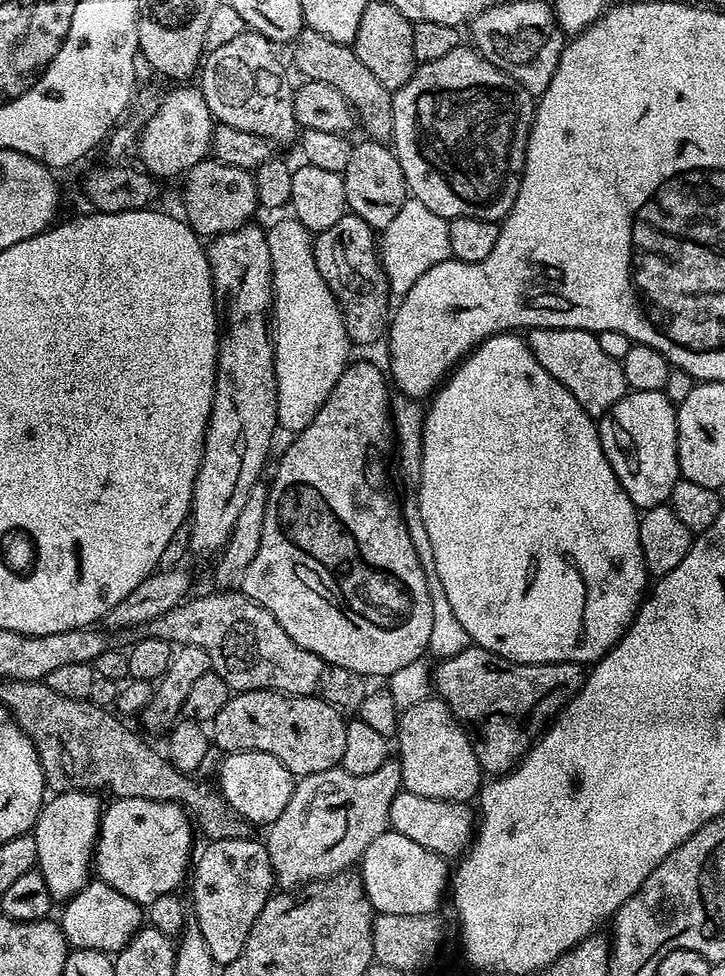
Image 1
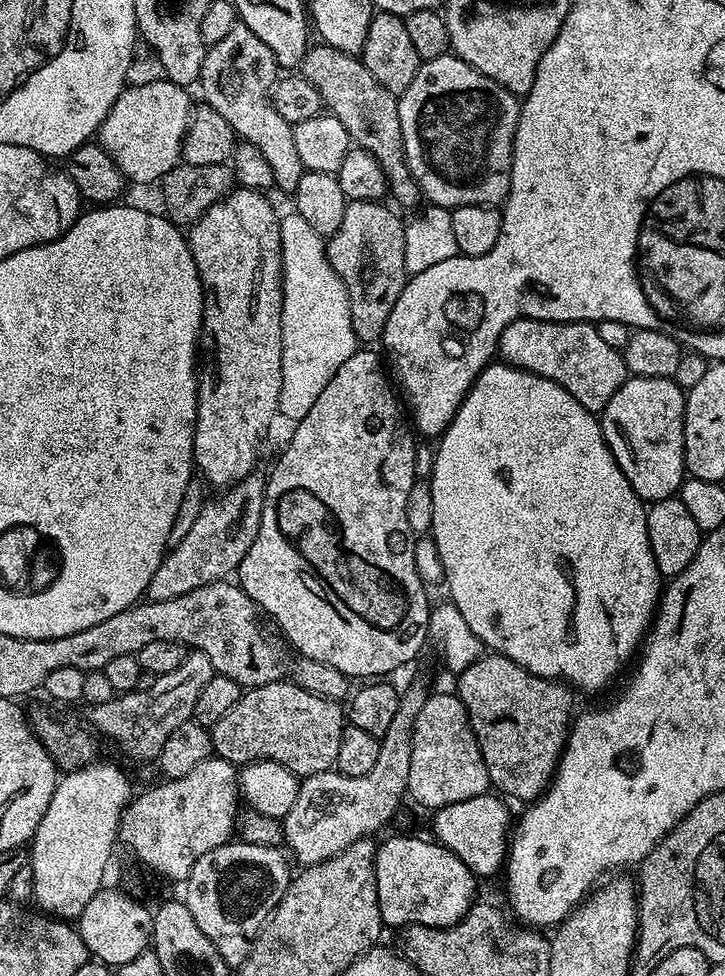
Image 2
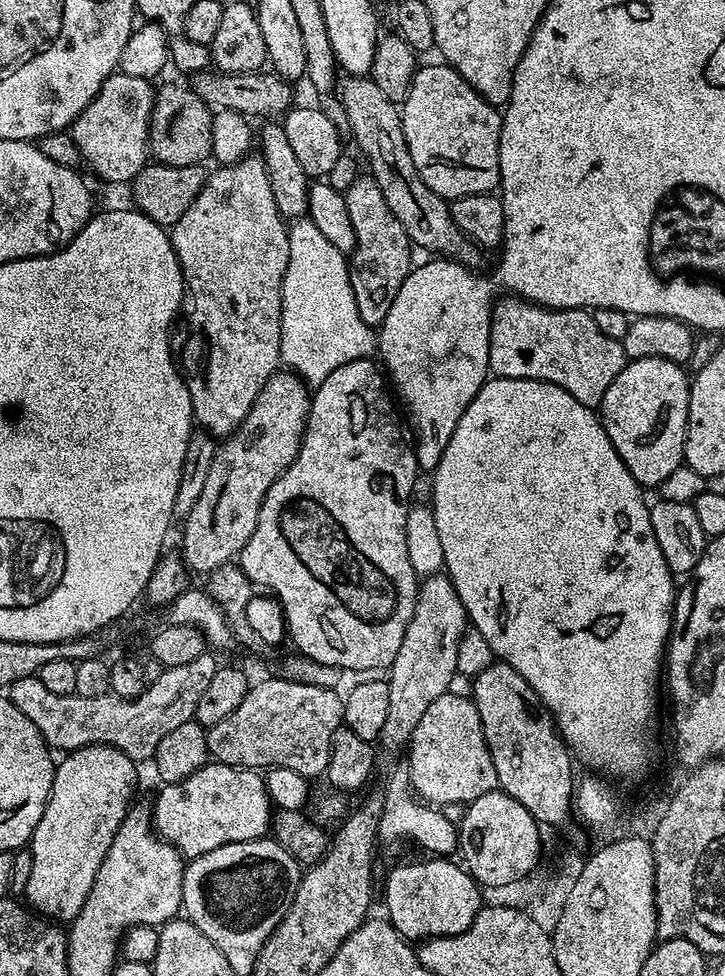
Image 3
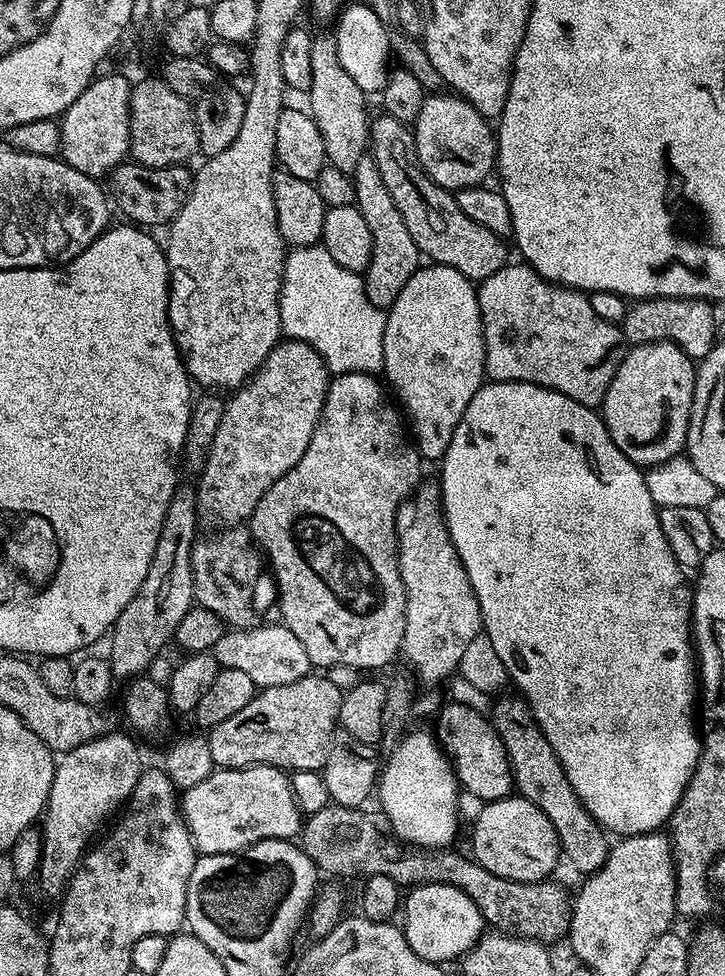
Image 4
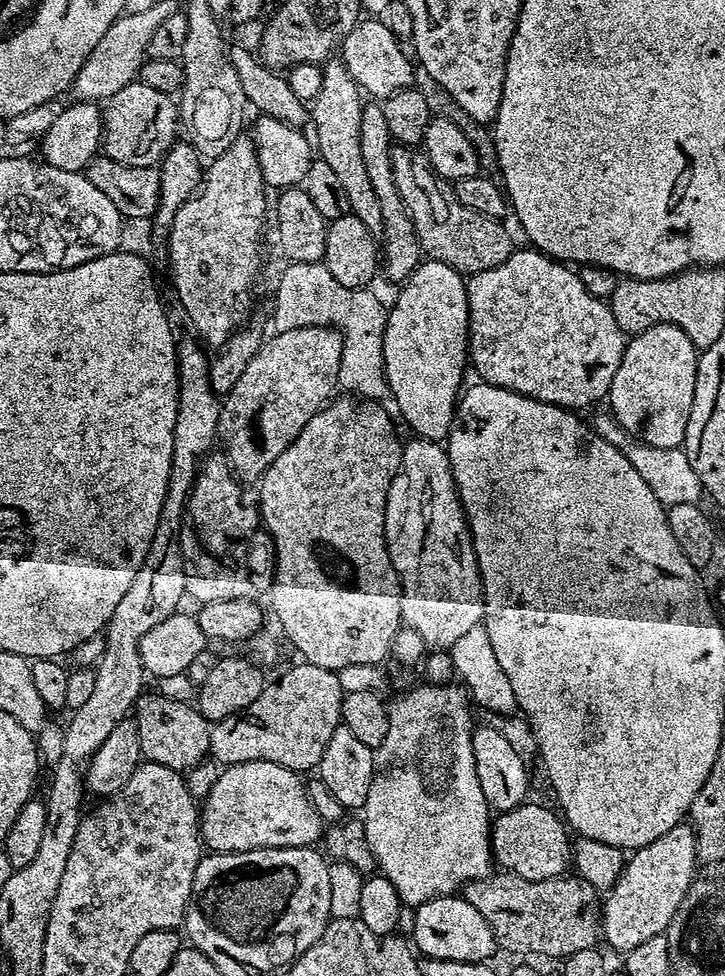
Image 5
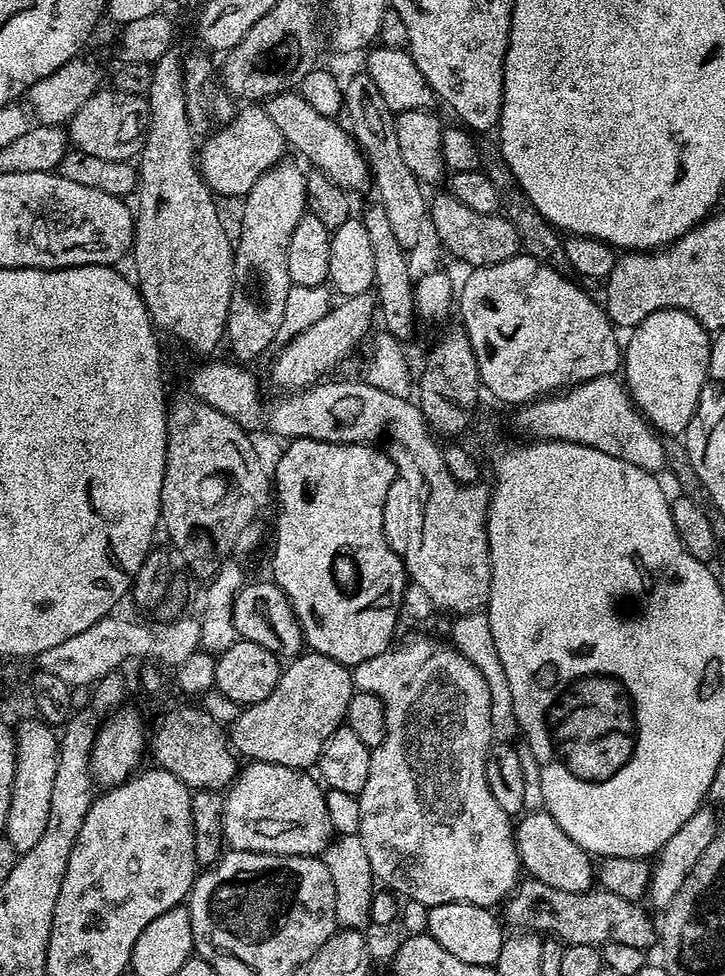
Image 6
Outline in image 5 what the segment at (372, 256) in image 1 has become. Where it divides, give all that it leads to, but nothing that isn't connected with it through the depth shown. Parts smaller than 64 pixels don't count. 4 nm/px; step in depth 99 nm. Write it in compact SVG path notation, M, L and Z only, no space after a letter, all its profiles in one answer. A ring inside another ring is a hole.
M376 102L365 103L362 114L362 159L366 165L366 174L370 178L370 186L374 186L374 194L378 194L378 206L382 206L384 235L382 237L382 272L392 280L403 282L422 263L422 253L418 234L414 230L414 222L394 182L392 169L392 150L394 141L390 134L390 126L386 126L386 114L383 107Z

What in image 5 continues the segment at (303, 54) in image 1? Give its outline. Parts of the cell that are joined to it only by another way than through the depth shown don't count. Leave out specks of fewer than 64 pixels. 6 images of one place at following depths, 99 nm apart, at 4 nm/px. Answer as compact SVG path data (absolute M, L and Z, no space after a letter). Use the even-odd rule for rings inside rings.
M393 147L392 169L395 185L398 186L400 197L414 222L420 251L427 259L442 262L453 268L457 274L471 274L482 270L494 270L494 266L502 266L502 262L506 262L506 258L512 256L514 251L512 236L503 228L505 225L486 214L478 214L478 210L470 210L470 206L462 206L462 202L458 202L456 197L455 187L436 175L432 171L432 165L429 164L427 156L421 154L415 147Z

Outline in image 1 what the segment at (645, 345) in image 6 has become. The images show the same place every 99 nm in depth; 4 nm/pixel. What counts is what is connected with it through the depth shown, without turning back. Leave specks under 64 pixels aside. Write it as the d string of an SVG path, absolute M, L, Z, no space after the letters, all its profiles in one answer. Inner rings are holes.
M654 390L627 391L624 397L604 416L599 417L602 450L618 478L622 490L638 510L668 504L677 480L681 479L678 466L677 405L667 394Z

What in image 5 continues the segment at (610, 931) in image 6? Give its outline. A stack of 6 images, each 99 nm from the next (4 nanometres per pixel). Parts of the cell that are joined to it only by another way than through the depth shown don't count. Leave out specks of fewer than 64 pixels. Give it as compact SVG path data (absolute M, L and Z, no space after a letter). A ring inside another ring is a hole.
M496 870L483 880L472 880L464 885L462 895L470 902L470 906L478 910L478 914L482 914L482 918L486 918L497 945L503 951L505 948L508 952L521 952L524 958L528 958L531 952L557 958L578 954L578 950L597 947L602 936L601 897L594 886L575 874L555 876L549 880L531 880L513 872Z

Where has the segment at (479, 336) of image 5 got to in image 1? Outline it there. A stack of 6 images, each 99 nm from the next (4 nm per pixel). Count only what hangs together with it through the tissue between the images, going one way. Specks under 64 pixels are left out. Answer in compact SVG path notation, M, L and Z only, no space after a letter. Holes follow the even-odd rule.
M533 328L526 336L528 348L534 354L534 358L586 410L586 414L593 418L604 416L624 397L629 391L624 373L624 365L619 360L610 358L610 354L602 351L602 345L598 343L595 332L578 330L577 328Z

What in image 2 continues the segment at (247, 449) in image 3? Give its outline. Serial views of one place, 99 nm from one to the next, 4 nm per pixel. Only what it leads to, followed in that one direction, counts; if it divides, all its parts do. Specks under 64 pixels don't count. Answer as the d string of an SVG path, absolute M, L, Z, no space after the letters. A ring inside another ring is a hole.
M253 474L233 484L221 495L224 496L221 500L209 499L205 502L198 514L198 522L194 522L186 538L182 538L182 542L165 555L158 570L154 570L147 599L178 598L178 594L190 594L190 590L198 590L198 586L228 580L231 572L233 575L239 569L242 558L246 558L246 550L254 546L254 538L258 538L265 483L263 475Z

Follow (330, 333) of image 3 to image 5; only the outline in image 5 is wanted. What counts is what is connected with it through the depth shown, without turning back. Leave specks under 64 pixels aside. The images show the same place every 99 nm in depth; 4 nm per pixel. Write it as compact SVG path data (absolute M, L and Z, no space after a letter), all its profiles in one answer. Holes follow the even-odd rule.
M310 262L289 263L287 267L288 269L281 274L280 281L276 284L276 305L272 308L272 320L277 324L275 327L279 331L285 332L286 330L298 330L302 326L318 326L319 328L335 326L344 337L339 387L345 388L348 391L345 393L356 398L383 401L383 396L389 395L388 379L384 369L384 355L382 354L382 342L388 321L386 304L383 304L368 288L342 286L342 282L336 281L334 274L330 274L330 270L322 262L318 264Z

